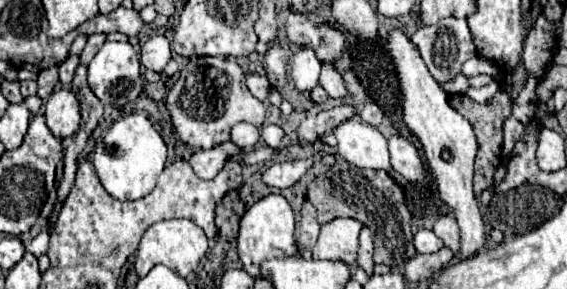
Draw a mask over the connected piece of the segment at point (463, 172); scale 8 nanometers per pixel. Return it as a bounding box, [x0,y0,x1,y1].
[386,31,486,259]

